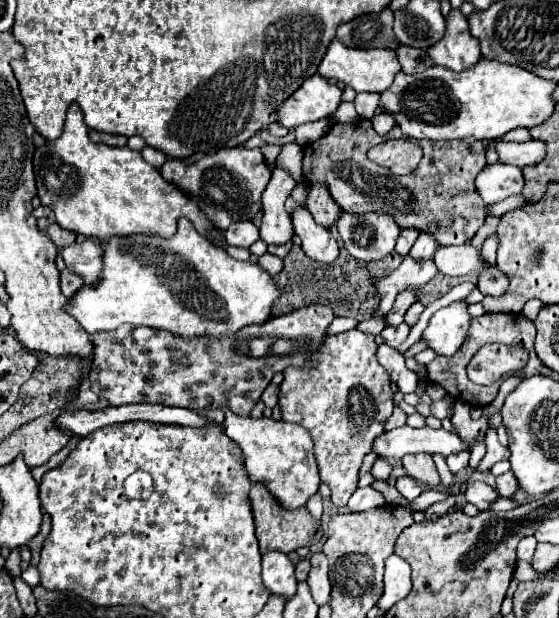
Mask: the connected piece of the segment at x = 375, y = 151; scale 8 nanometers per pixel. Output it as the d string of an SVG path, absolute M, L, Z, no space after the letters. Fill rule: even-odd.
M387 140L367 152L371 162L391 170L393 174L411 174L417 168L421 156L423 152L419 144L409 140Z

